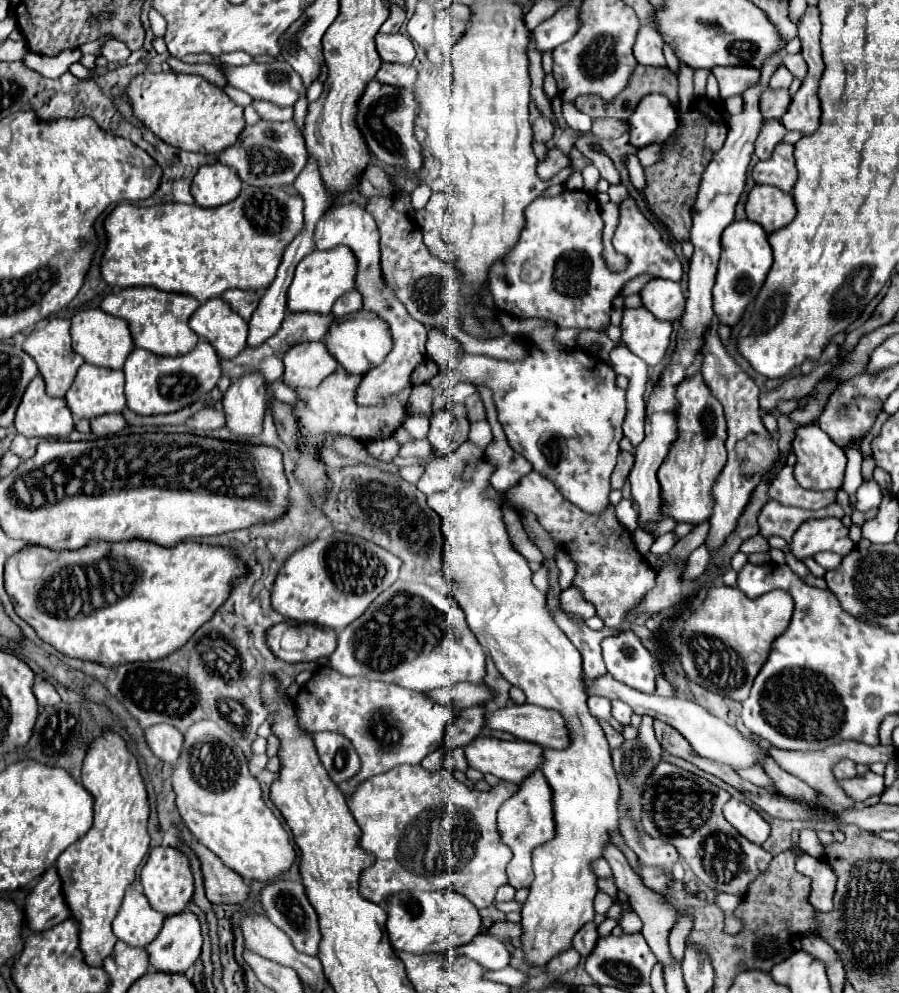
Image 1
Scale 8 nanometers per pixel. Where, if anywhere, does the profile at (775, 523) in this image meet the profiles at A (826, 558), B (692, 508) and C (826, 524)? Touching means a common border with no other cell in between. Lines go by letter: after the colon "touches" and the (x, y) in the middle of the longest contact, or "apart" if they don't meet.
A: apart
B: apart
C: touches (799, 526)

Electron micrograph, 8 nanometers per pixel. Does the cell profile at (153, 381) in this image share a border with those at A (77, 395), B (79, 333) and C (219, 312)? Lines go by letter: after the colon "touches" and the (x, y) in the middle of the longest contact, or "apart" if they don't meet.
A: touches (124, 387)
B: touches (126, 357)
C: touches (211, 347)

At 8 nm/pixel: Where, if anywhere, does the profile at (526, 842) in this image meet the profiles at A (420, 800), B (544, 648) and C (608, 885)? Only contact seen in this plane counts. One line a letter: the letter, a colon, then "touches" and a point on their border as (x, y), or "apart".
A: touches (500, 833)
B: touches (553, 821)
C: apart

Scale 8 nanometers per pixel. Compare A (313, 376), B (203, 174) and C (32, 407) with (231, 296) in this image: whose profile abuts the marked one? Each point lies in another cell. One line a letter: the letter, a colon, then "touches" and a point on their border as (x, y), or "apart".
A: apart
B: apart
C: apart

